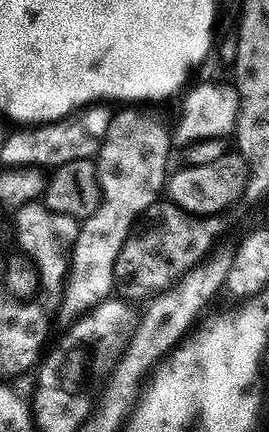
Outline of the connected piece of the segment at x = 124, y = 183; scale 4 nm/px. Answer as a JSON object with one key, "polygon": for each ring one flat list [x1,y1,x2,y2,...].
{"polygon":[[121,109,109,123,95,162,100,185,100,205,82,220,70,255,69,273,59,296,59,317,68,325,95,305,110,298,115,289,114,267,123,243,137,219,164,190,169,149,173,147,170,130,149,119,141,109]]}

